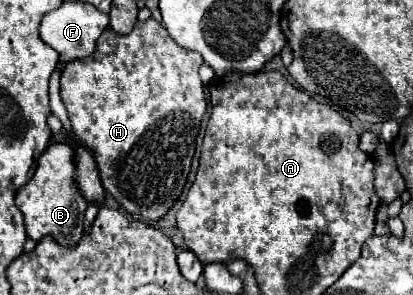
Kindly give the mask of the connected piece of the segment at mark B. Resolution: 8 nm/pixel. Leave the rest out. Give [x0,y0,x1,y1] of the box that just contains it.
[16,142,86,248]

